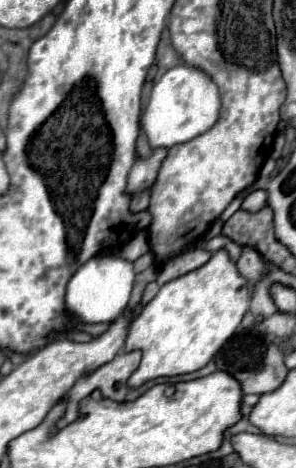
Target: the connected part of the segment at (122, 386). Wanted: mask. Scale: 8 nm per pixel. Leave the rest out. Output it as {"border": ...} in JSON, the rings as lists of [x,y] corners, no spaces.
{"border":[[[121,351],[121,355],[117,355],[113,361],[95,369],[91,377],[83,377],[83,381],[77,381],[71,393],[67,395],[69,397],[67,413],[55,425],[55,429],[61,429],[67,423],[75,421],[79,417],[79,401],[95,389],[101,389],[103,397],[109,397],[113,401],[123,401],[127,395],[127,379],[137,369],[139,361],[141,361],[141,351],[129,351],[129,353]]]}

